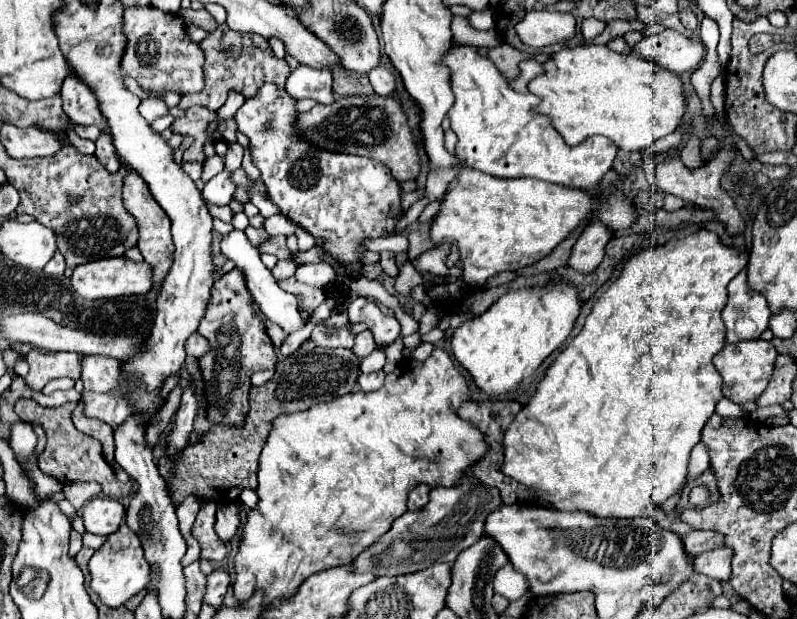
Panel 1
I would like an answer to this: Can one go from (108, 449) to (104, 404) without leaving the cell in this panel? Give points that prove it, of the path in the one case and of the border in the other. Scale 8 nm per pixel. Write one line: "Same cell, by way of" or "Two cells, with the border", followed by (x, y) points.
Two cells, with the border (82, 401), (85, 403), (85, 415), (88, 418), (98, 419), (100, 421), (103, 421), (104, 423), (107, 423), (114, 430), (114, 432)

